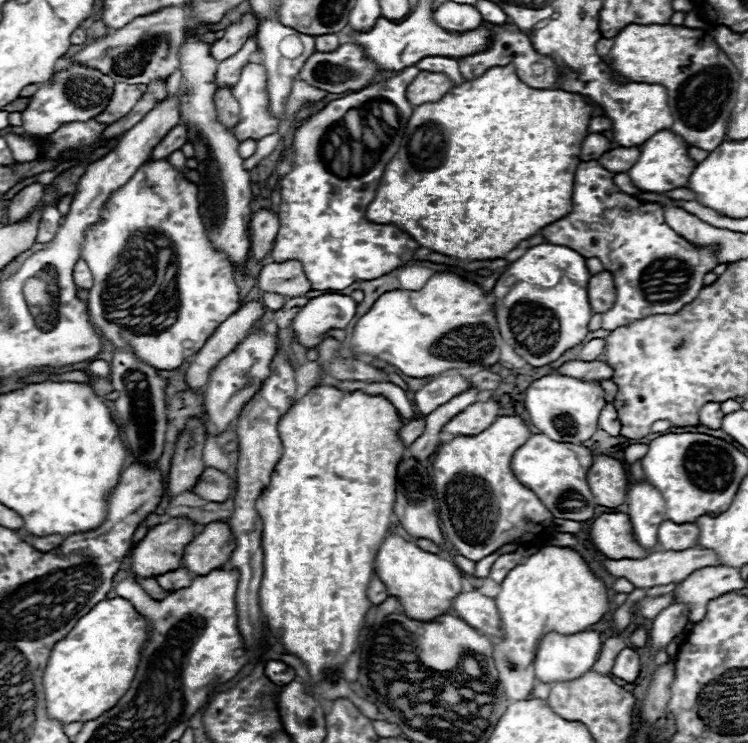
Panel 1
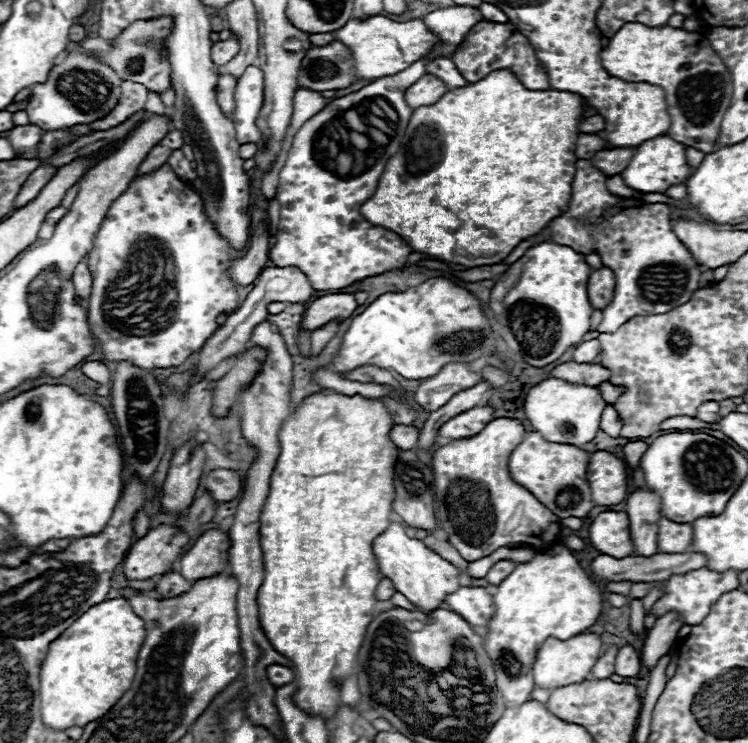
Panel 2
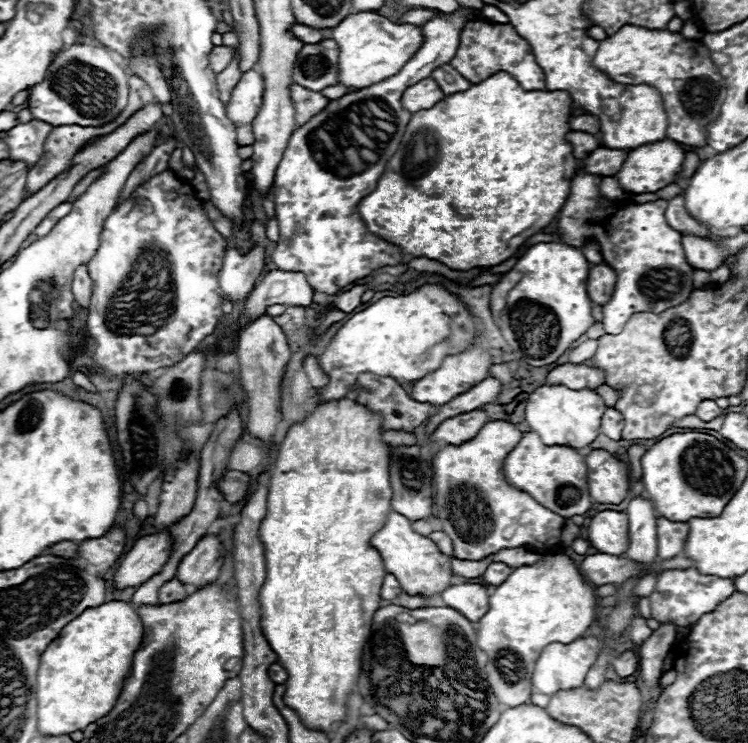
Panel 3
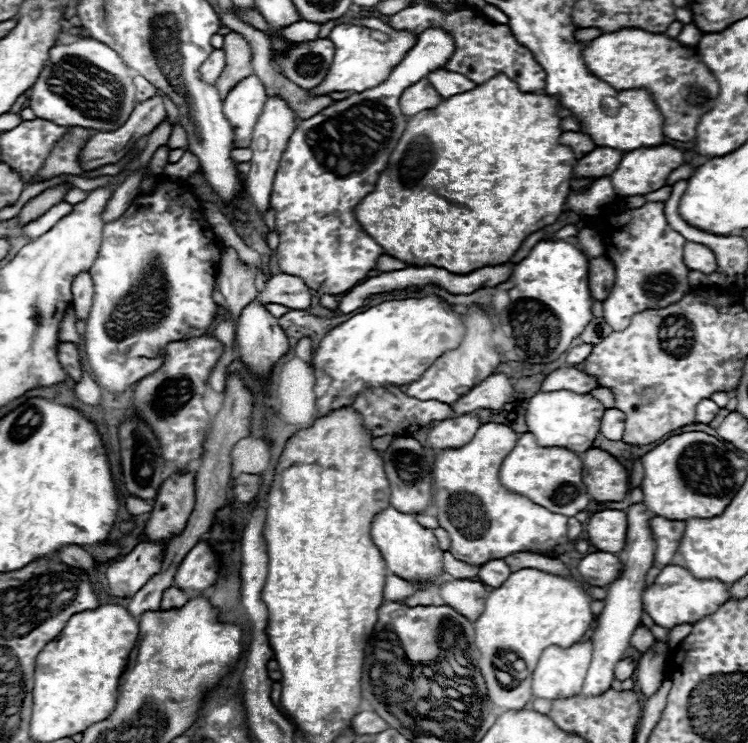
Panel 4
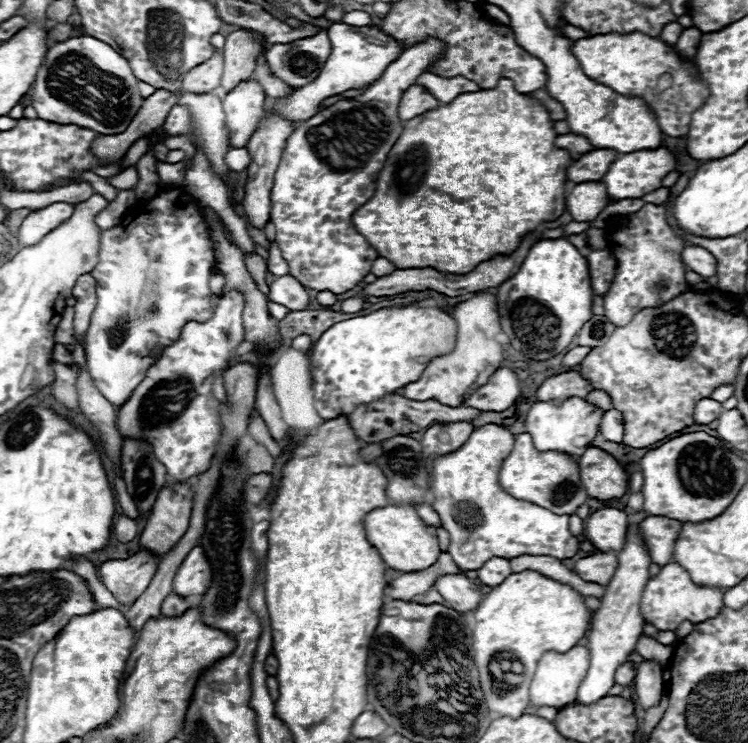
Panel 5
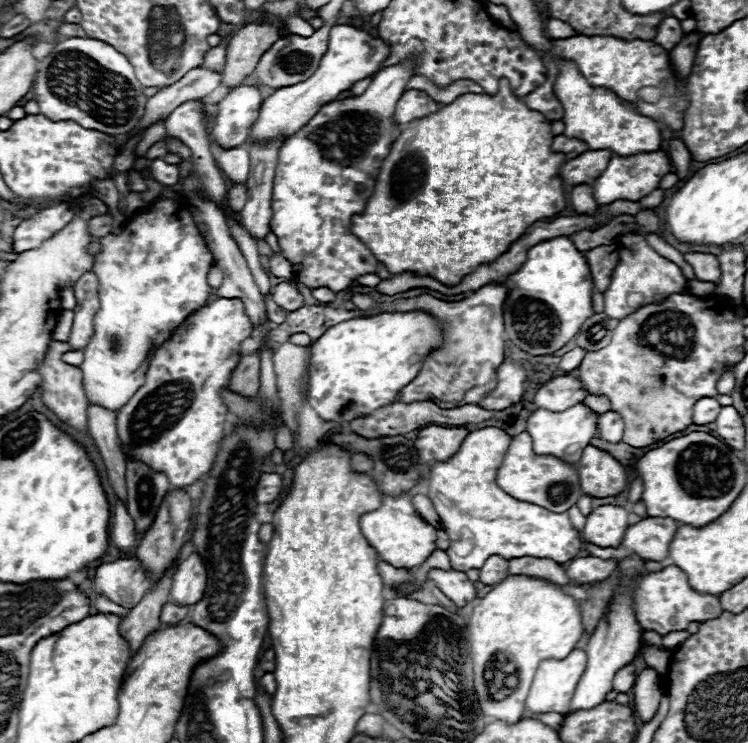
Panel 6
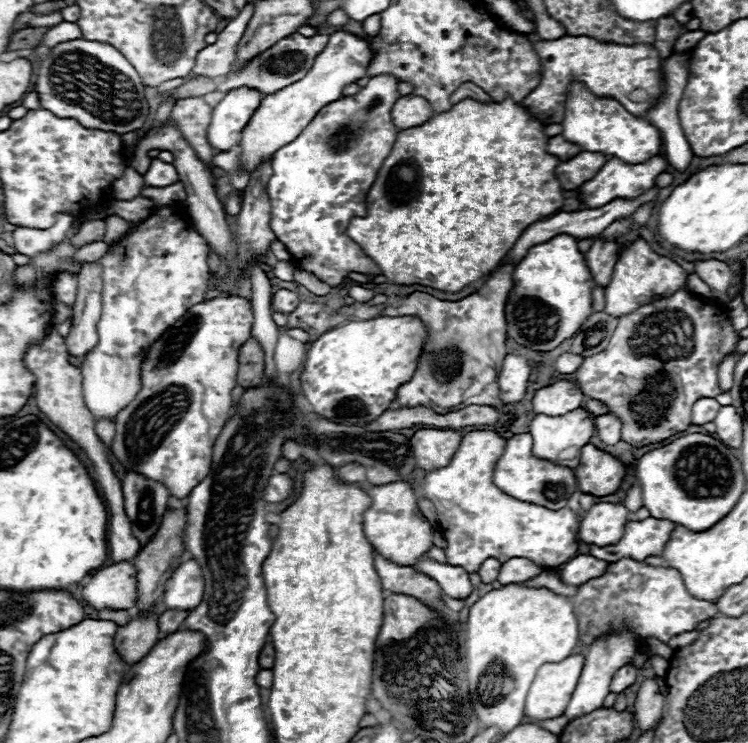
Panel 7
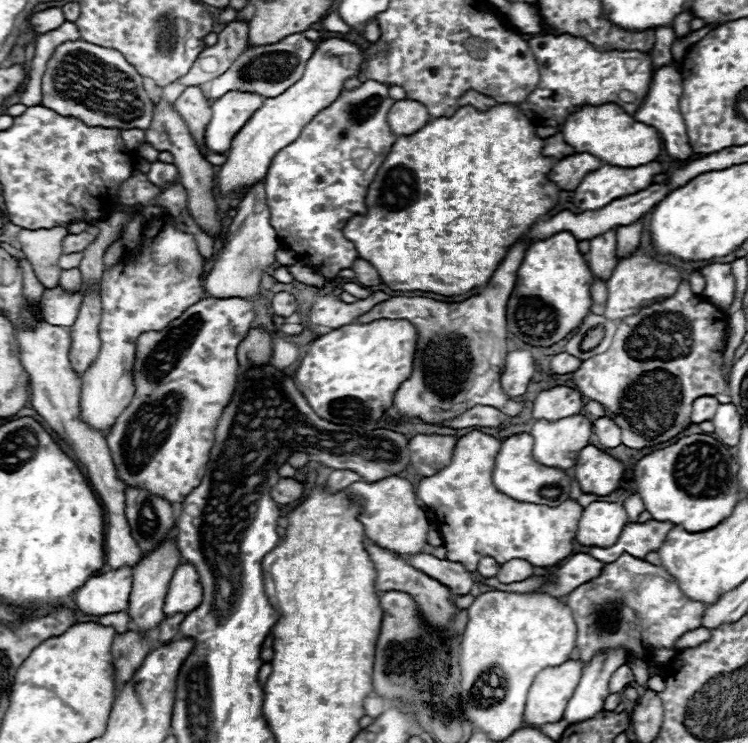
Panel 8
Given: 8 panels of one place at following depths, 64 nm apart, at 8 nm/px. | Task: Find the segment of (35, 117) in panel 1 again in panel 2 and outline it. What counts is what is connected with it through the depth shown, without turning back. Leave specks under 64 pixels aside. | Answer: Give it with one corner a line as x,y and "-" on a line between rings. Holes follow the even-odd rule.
74,50
64,58
62,64
50,70
44,84
32,86
32,94
26,106
28,120
44,132
50,132
54,128
68,128
74,124
90,124
106,116
118,104
120,84
122,80
110,66
104,66
102,62

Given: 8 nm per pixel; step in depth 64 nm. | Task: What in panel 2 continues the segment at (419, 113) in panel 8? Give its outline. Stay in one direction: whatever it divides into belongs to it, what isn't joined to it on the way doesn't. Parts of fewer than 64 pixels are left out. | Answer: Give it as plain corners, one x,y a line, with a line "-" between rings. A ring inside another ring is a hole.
426,74
406,90
404,100
408,102
408,106
412,110
416,110
420,106
428,106
428,104
438,102
446,92
448,92
448,88
442,80
438,80
438,76

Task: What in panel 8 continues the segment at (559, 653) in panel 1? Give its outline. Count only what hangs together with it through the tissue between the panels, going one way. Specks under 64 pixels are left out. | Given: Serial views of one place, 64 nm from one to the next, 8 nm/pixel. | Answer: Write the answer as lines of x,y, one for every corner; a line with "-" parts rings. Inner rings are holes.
566,660
566,664
558,668
544,668
538,672
528,692
524,720
532,726
562,720
564,708
580,682
582,668
582,660

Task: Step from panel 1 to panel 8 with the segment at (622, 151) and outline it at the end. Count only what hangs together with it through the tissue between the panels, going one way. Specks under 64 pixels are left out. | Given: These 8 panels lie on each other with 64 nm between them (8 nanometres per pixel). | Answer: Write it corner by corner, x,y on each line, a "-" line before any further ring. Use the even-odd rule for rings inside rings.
574,154
564,160
558,160
550,172
550,180
558,184
560,190
576,190
578,184
584,180
586,174
598,170
602,166
602,160
596,156

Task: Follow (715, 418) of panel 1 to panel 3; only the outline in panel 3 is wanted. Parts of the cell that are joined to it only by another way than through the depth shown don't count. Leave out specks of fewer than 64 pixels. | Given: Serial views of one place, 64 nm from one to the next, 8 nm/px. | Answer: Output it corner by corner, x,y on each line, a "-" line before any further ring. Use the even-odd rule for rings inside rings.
704,400
704,402
700,402
700,404
698,404
696,416
698,416
700,420
710,422
710,420
714,420
718,414
720,414
720,408
716,406
716,402
714,402
714,400

